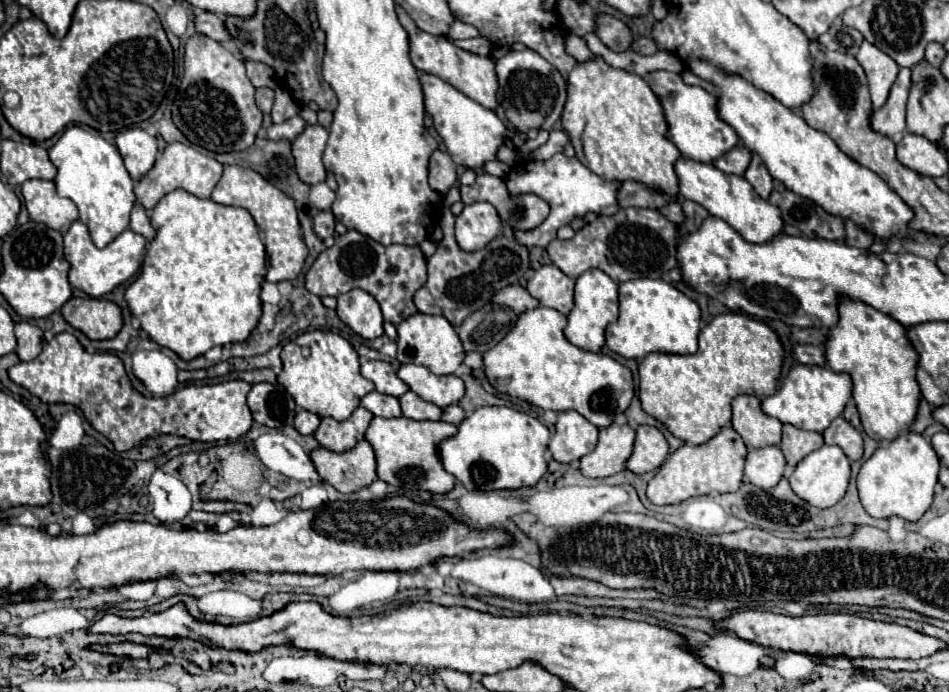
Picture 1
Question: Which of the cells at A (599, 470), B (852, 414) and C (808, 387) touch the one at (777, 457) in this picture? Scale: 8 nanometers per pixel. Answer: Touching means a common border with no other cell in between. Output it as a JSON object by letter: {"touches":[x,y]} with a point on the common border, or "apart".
{"A":"apart","B":"apart","C":"apart"}

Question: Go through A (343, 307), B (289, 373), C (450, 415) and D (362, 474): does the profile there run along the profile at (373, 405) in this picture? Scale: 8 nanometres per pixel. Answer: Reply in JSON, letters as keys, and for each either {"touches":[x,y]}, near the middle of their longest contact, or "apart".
{"A":"apart","B":{"touches":[364,395]},"C":"apart","D":"apart"}

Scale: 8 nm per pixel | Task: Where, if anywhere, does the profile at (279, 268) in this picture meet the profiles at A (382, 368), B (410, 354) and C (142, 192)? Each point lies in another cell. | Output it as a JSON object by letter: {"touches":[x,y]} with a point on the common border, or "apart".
{"A":"apart","B":"apart","C":{"touches":[217,182]}}

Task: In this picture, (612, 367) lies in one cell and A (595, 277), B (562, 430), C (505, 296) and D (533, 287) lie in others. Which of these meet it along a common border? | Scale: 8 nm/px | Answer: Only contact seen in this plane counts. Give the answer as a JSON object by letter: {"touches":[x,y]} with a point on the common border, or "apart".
{"A":{"touches":[575,344]},"B":{"touches":[582,416]},"C":{"touches":[529,310]},"D":{"touches":[554,309]}}

